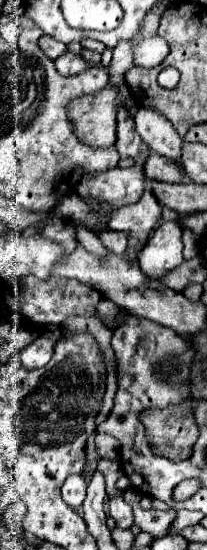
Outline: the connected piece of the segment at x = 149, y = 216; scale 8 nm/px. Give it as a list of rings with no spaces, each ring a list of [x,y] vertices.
[[[144,192],[142,198],[136,204],[118,206],[110,210],[108,226],[114,230],[128,232],[128,258],[136,260],[136,250],[140,250],[152,232],[152,228],[158,226],[158,218],[162,214],[160,204],[156,202],[152,192]]]

